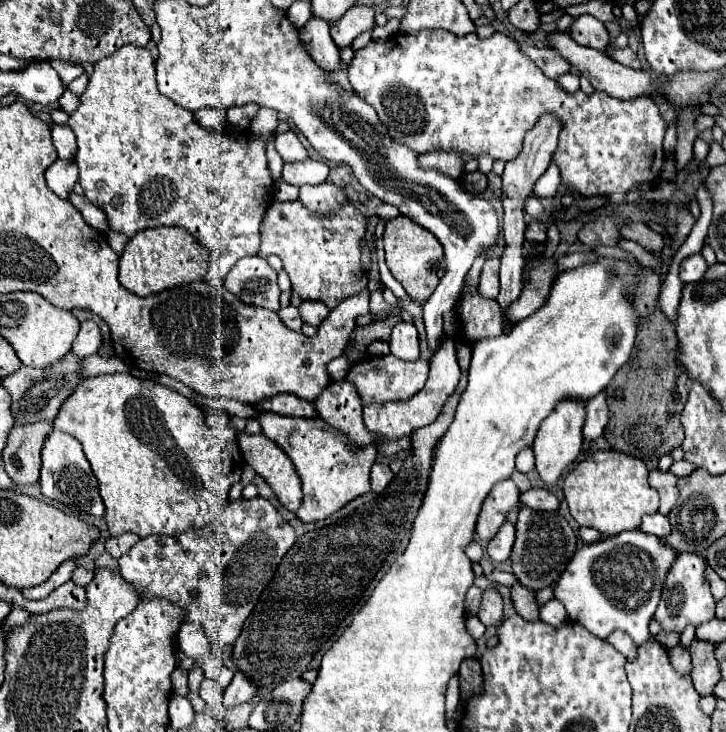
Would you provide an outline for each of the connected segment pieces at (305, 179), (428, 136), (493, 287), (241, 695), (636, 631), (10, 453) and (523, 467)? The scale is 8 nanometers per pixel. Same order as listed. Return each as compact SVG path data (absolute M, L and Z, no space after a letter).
M297 161L297 163L285 163L283 165L283 179L291 185L319 185L325 183L329 175L329 167L323 161Z
M429 29L411 35L393 33L385 41L371 41L367 47L357 49L349 67L349 81L355 93L375 107L391 137L403 141L417 153L443 149L471 157L487 153L493 159L511 161L519 155L523 137L531 125L543 113L555 113L565 127L559 135L559 147L553 155L553 163L559 165L563 181L569 183L579 197L603 195L611 205L617 205L633 187L655 181L663 167L663 135L667 125L655 101L649 97L619 101L601 91L595 91L593 95L585 95L583 91L565 93L557 87L555 79L543 77L535 63L519 53L517 41L505 33L495 33L489 39L479 39L475 33L455 37L447 31Z
M487 259L481 271L479 293L485 299L497 299L499 295L499 259Z
M237 671L233 681L229 683L229 687L225 689L223 705L231 707L231 705L247 703L251 697L255 697L255 693L257 693L257 685L253 681L249 681L241 671Z
M625 531L575 551L575 557L555 585L555 597L565 605L569 619L579 621L599 639L607 639L615 629L625 631L639 645L651 637L649 619L653 617L667 569L677 551L663 547L659 537Z
M53 421L13 425L1 461L3 469L15 483L31 485L39 479L41 449L51 431L53 431Z
M531 447L521 449L521 451L517 453L515 463L517 463L517 471L521 471L521 473L529 473L529 471L533 471L533 469L535 469L535 457L533 457L533 449L531 449Z

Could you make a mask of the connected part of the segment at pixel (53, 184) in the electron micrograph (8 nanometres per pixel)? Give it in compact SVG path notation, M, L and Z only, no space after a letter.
M57 159L45 173L47 177L47 185L53 193L57 193L59 197L63 197L63 173L77 173L77 165L75 161L61 161Z

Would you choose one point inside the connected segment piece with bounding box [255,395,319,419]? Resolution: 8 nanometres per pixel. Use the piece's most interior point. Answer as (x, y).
(286, 405)

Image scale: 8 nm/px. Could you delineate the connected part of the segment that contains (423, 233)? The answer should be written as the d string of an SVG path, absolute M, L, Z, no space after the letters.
M395 217L385 225L385 257L387 265L393 273L393 277L405 287L405 291L413 299L427 299L435 291L435 285L445 273L445 257L443 257L443 245L439 239L427 231L421 225L415 225L415 221L407 217Z

